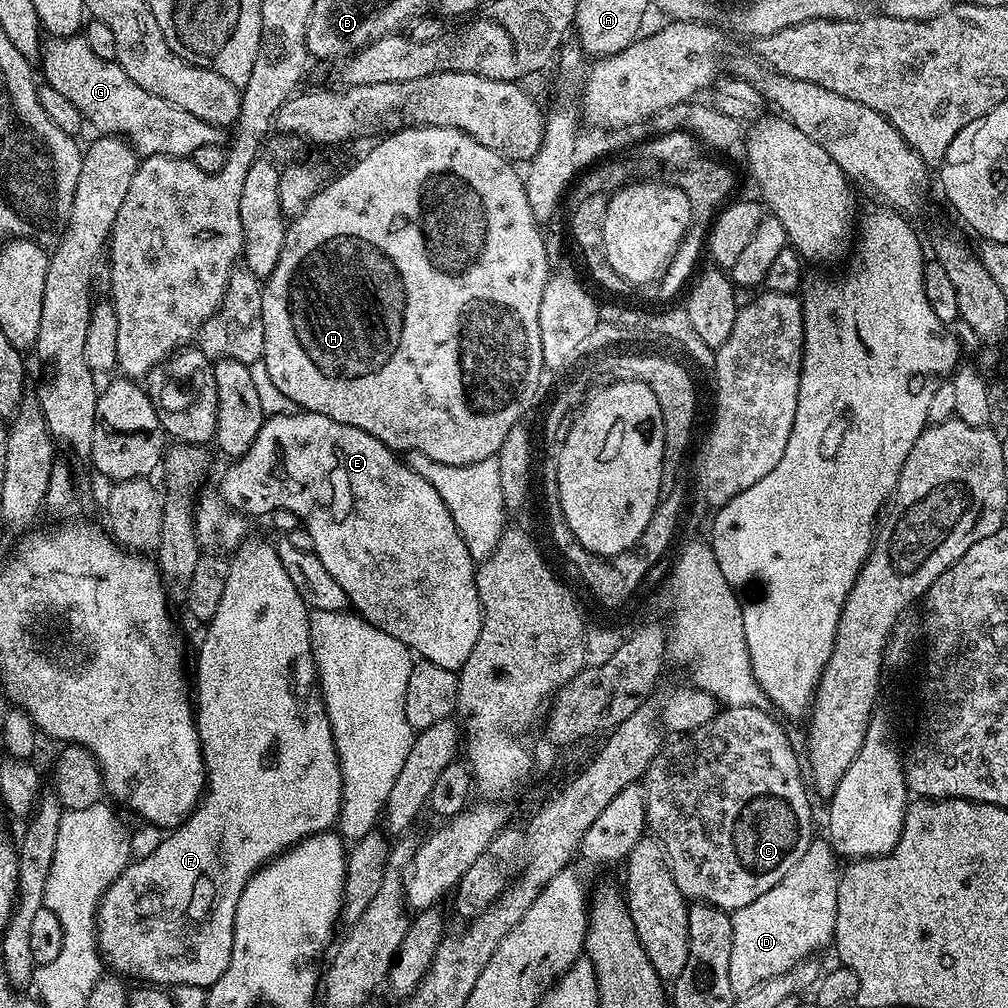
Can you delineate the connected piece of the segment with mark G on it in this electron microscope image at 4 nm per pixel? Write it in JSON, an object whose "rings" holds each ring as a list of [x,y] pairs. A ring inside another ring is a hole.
{"rings":[[[83,35],[49,39],[42,48],[43,60],[43,83],[58,90],[62,98],[74,102],[85,121],[97,128],[97,133],[127,140],[141,157],[191,158],[194,150],[202,146],[225,143],[225,129],[210,122],[202,122],[194,118],[194,114],[186,114],[186,110],[142,90],[142,86],[133,82],[130,74],[126,74],[126,70],[122,70],[122,66],[116,63],[115,59],[103,60],[94,54]]]}

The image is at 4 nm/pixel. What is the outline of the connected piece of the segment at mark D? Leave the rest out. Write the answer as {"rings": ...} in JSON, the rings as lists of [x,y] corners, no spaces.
{"rings":[[[822,836],[815,837],[807,847],[794,870],[778,882],[778,886],[766,890],[750,902],[750,906],[742,906],[731,913],[732,937],[730,938],[730,986],[733,993],[743,994],[754,990],[775,976],[786,974],[795,964],[809,959],[816,950],[828,945],[835,939],[837,924],[837,894],[840,881],[838,857],[829,841]]]}

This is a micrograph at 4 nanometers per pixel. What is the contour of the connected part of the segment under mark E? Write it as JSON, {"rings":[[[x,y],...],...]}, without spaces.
{"rings":[[[293,410],[282,414],[281,416],[269,416],[265,419],[262,430],[258,430],[258,438],[250,442],[250,446],[243,454],[235,457],[232,464],[224,472],[224,481],[218,487],[218,495],[228,503],[236,512],[243,514],[245,517],[252,516],[267,517],[275,508],[282,510],[294,510],[298,518],[302,521],[303,531],[308,531],[308,536],[312,539],[310,543],[311,551],[315,552],[317,558],[330,570],[334,577],[334,582],[342,586],[348,595],[348,603],[359,615],[368,620],[378,630],[398,638],[421,660],[434,662],[434,666],[442,666],[458,670],[470,658],[470,653],[478,642],[480,633],[480,599],[476,589],[476,569],[477,565],[466,542],[460,536],[459,529],[456,528],[454,518],[451,517],[450,510],[442,498],[438,496],[437,490],[426,482],[419,474],[414,474],[404,465],[403,459],[391,448],[386,447],[374,434],[366,434],[366,430],[358,430],[358,426],[346,426],[342,422],[334,422],[334,418],[326,418],[326,414],[314,414],[303,410]]]}

